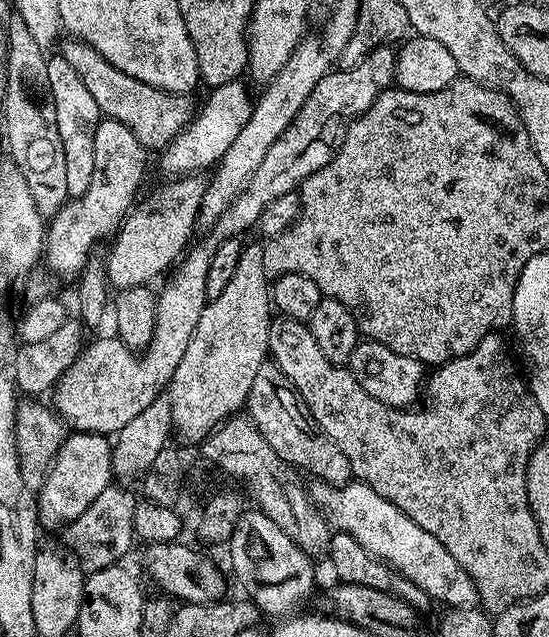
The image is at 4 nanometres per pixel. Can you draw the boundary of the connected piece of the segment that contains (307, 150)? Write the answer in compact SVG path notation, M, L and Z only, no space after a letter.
M394 46L378 47L357 65L332 69L325 77L321 77L321 81L317 81L313 93L309 93L295 120L277 137L277 141L273 141L273 145L269 145L269 151L262 158L261 165L257 165L243 192L210 228L211 236L190 248L189 254L182 260L184 263L179 276L169 280L163 292L158 292L155 305L157 321L150 347L138 355L114 334L103 335L92 343L90 340L84 346L53 388L54 410L68 428L76 432L89 431L93 435L114 436L153 400L164 394L173 373L177 373L177 365L181 365L181 357L185 357L185 349L189 349L189 341L193 341L197 321L201 321L201 313L209 301L205 277L217 245L224 239L242 236L246 227L254 228L272 199L290 191L298 191L310 175L329 163L337 150L337 136L344 130L348 120L365 114L380 91L388 90L395 83L396 54Z

